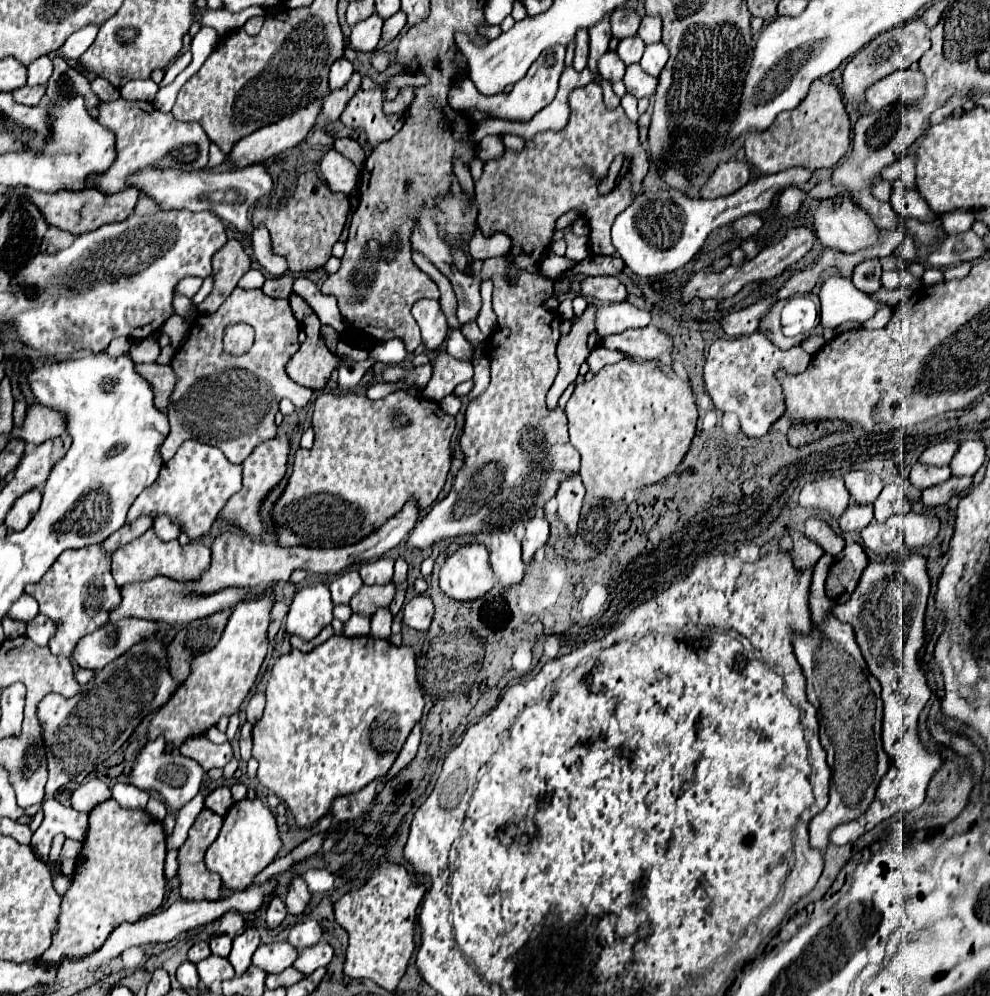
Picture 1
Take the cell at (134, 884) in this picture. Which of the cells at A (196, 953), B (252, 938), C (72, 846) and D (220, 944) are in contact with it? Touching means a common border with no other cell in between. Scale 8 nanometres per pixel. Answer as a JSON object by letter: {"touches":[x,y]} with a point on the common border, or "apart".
{"A":"apart","B":"apart","C":{"touches":[80,849]},"D":"apart"}

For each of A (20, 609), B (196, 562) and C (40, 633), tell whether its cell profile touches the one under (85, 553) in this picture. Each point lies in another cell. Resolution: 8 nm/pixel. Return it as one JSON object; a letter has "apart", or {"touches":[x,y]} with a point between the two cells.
{"A":{"touches":[34,599]},"B":{"touches":[112,572]},"C":{"touches":[54,625]}}

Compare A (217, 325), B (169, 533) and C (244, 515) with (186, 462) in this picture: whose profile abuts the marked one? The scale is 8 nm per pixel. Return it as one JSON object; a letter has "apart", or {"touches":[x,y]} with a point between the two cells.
{"A":{"touches":[208,445]},"B":{"touches":[172,519]},"C":{"touches":[233,493]}}

